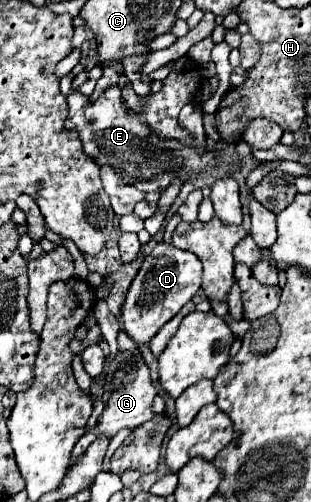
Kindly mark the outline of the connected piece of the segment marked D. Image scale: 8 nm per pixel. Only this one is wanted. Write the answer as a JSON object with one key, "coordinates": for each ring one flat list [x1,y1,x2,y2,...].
{"coordinates":[[157,243,141,263,141,269,137,271,135,279,131,281,131,287,125,295,125,301,121,305,121,329,137,343,147,345,155,333,179,313,179,309,197,293,201,287,201,263,197,255,191,255,189,251,175,249,167,243]]}

